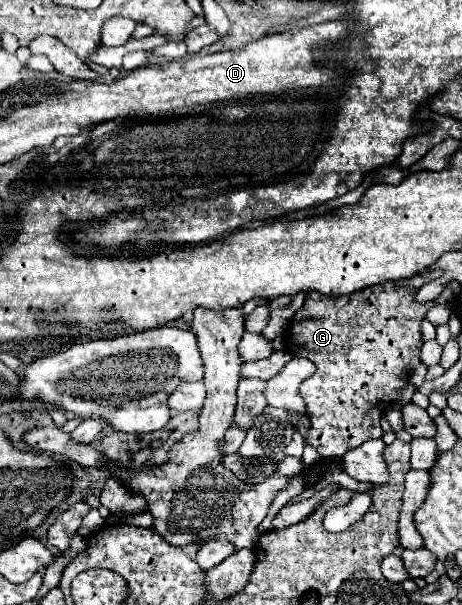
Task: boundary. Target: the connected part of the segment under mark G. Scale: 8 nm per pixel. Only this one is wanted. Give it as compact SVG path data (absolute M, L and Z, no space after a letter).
M431 270L431 272L425 272L425 274L413 276L413 278L395 282L389 281L370 286L365 288L363 292L353 292L351 296L335 296L335 298L331 298L331 296L319 296L319 292L307 292L307 294L305 294L305 304L303 304L303 308L299 308L299 310L295 312L295 316L291 318L291 322L287 324L289 328L287 328L285 348L291 350L295 356L311 358L313 364L317 366L317 372L315 372L309 380L305 380L305 382L301 384L301 396L303 396L303 400L305 400L305 404L307 404L307 412L305 412L305 414L307 414L307 418L309 418L309 430L307 430L305 440L307 440L307 444L311 444L311 446L319 452L321 458L341 458L347 450L357 448L357 446L361 446L363 442L367 442L367 440L371 440L371 438L381 438L381 436L383 436L383 430L381 430L381 426L379 426L379 418L383 416L383 412L387 410L387 406L391 406L391 402L393 402L393 398L395 398L395 394L397 394L397 390L407 384L411 370L413 370L415 366L422 364L420 359L420 351L423 345L421 323L425 320L425 314L429 312L429 304L415 304L413 298L415 298L415 292L417 292L423 284L427 284L429 280L435 280L435 278L441 278L441 270Z

